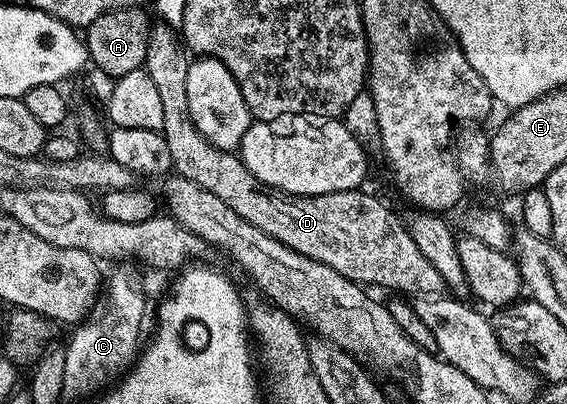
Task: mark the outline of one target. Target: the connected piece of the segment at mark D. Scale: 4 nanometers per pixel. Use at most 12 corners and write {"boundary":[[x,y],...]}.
{"boundary":[[180,32],[149,33],[174,174],[354,283],[407,297],[443,278],[363,189],[288,195],[193,125]]}

